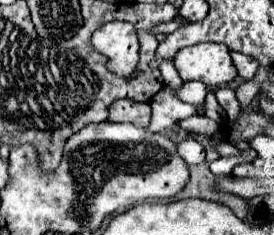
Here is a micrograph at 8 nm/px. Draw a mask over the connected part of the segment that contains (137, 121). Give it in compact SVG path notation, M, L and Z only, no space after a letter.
M117 99L109 107L111 121L129 121L135 127L147 127L151 119L149 103L137 103L131 99Z

